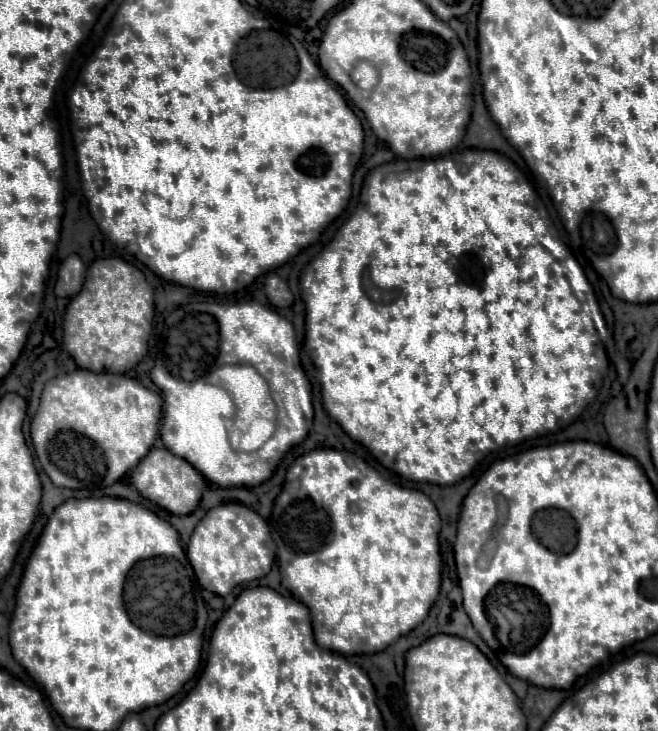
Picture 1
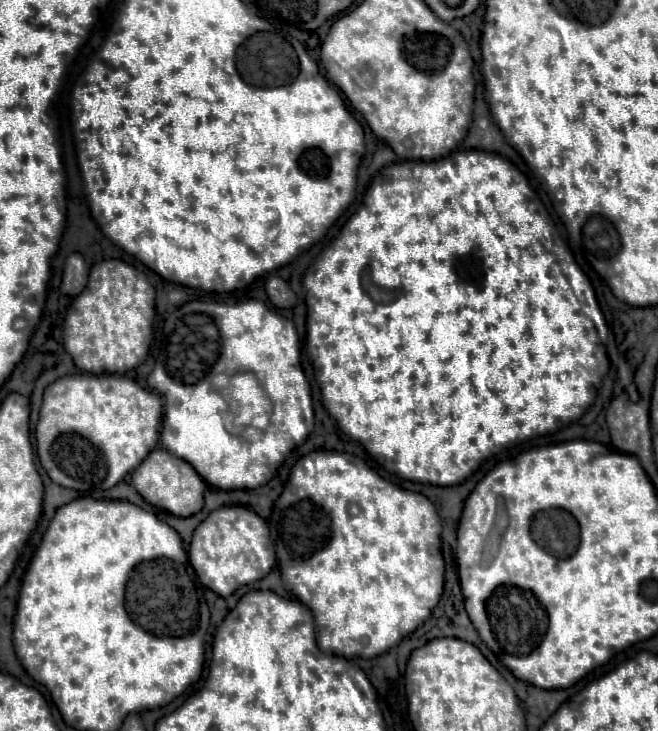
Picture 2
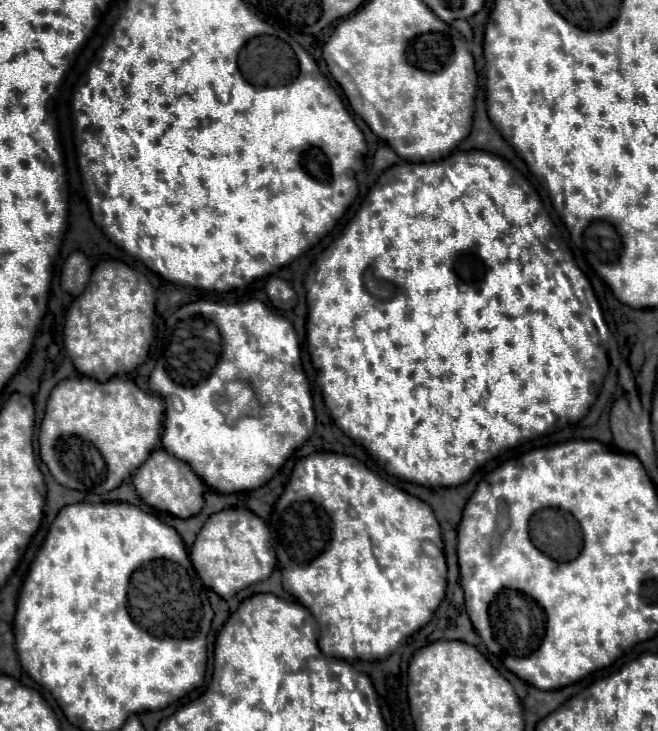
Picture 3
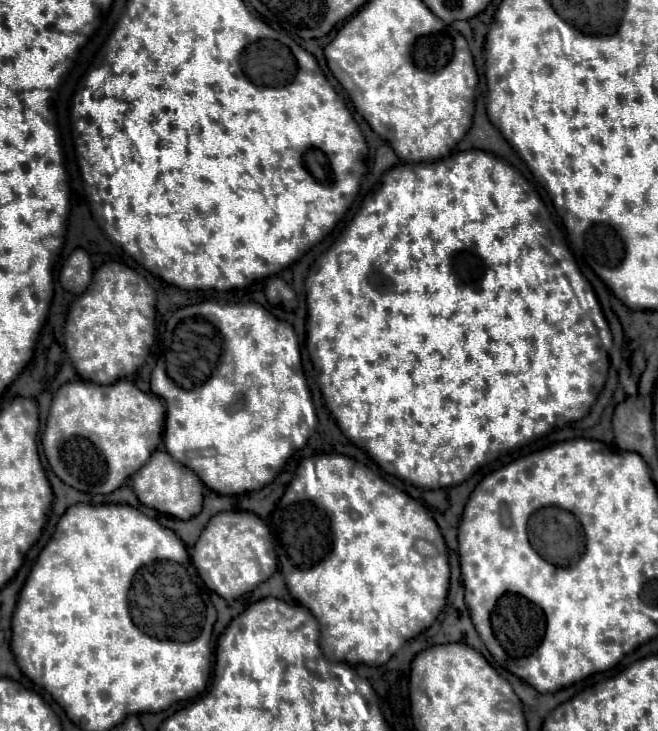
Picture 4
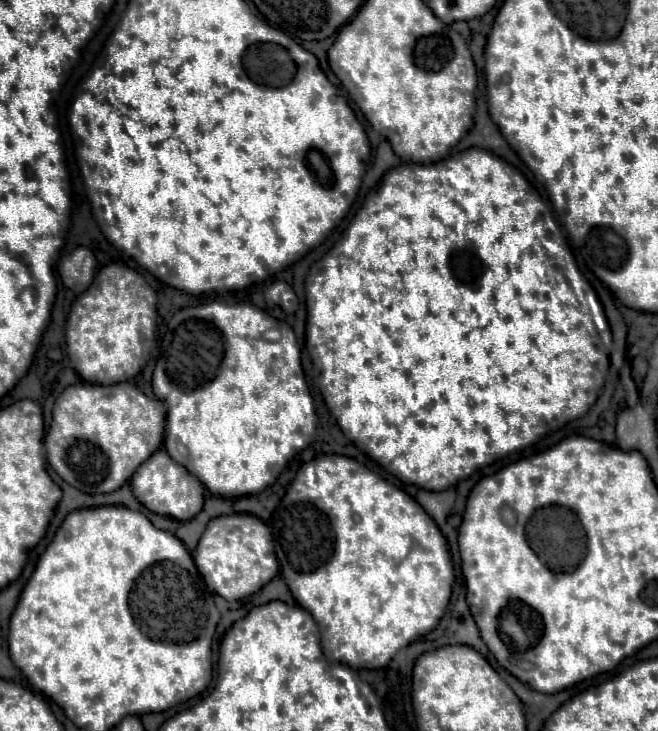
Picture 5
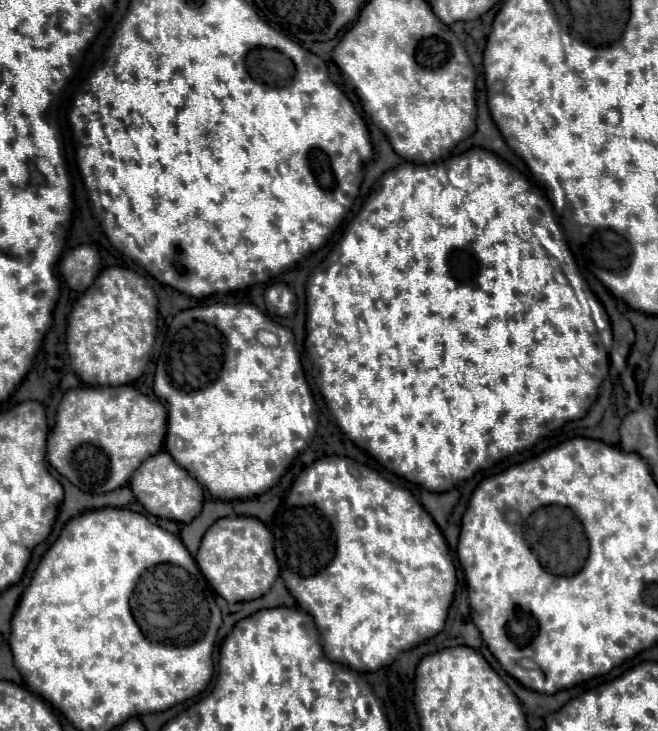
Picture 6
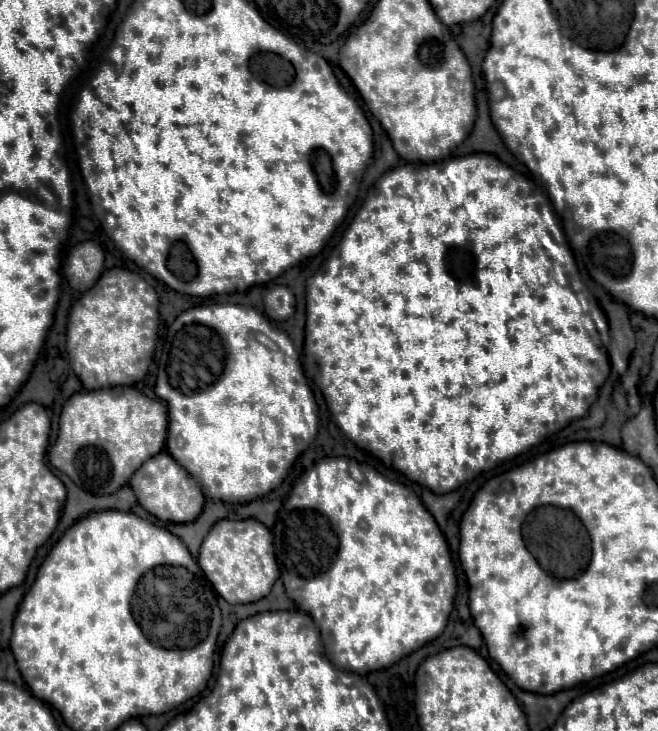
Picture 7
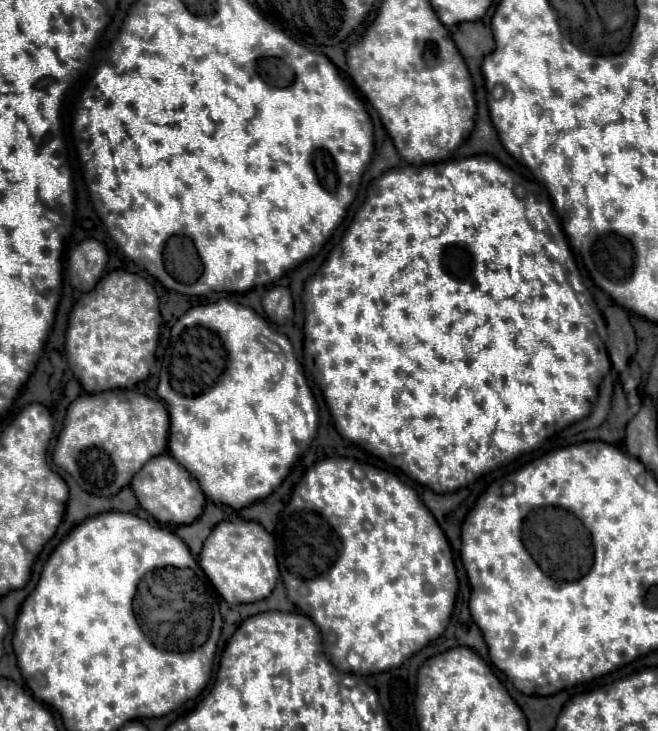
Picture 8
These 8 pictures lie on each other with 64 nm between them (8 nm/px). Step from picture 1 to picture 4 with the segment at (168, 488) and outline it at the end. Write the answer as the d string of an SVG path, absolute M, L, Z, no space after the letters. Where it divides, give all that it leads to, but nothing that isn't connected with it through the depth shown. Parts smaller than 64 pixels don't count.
M156 450L150 456L150 460L132 476L132 488L144 506L154 508L162 514L170 514L180 520L190 520L202 510L202 498L204 498L202 480L198 480L198 476L190 472L190 468L186 468L184 464L178 464L164 450Z

